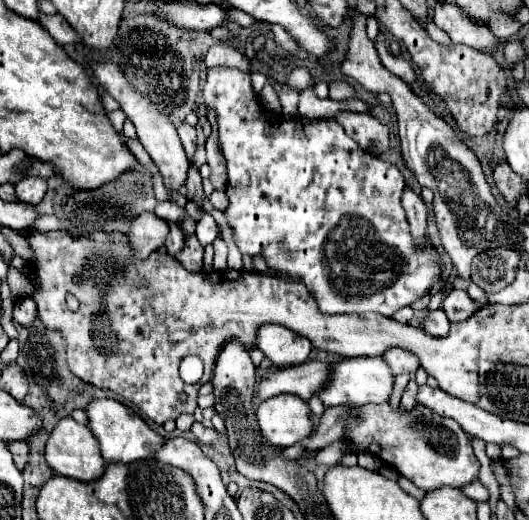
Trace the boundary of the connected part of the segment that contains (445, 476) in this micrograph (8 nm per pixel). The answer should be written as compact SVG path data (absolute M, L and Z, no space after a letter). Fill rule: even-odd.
M389 402L349 408L345 438L357 452L369 452L383 464L397 468L421 490L441 486L461 488L479 474L479 460L473 454L467 434L451 418L441 418L421 404L407 412L399 410L399 406L391 408Z

